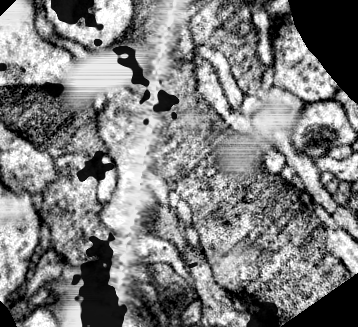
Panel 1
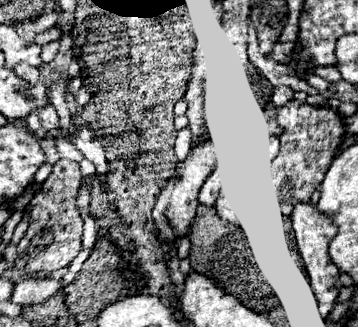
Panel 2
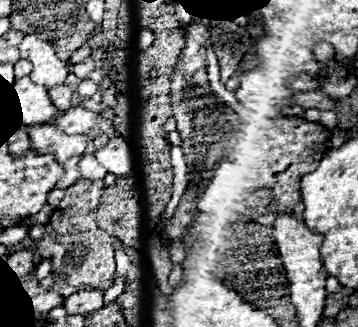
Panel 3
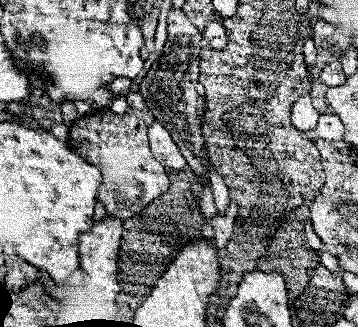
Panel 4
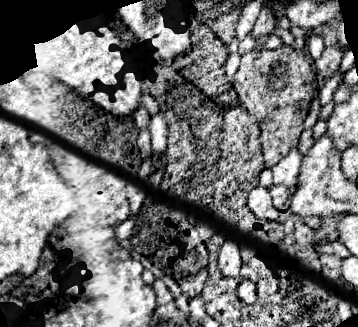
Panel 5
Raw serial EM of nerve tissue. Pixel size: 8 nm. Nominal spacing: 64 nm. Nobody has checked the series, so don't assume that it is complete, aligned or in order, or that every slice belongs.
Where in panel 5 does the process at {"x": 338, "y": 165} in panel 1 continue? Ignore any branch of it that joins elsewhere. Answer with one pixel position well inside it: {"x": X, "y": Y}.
{"x": 354, "y": 271}

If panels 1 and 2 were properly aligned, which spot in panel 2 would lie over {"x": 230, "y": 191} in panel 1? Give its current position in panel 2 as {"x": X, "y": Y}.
{"x": 138, "y": 95}

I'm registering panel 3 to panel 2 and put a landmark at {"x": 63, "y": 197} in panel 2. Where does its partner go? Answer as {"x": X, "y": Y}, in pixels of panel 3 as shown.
{"x": 87, "y": 217}

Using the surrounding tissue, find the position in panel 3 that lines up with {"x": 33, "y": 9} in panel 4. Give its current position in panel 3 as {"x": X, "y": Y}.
{"x": 352, "y": 11}

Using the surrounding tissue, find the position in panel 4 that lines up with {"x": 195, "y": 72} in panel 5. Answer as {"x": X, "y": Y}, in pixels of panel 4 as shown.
{"x": 279, "y": 247}

